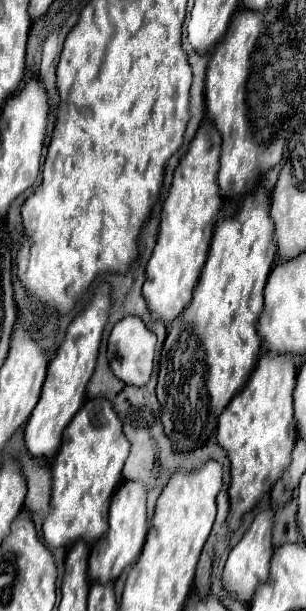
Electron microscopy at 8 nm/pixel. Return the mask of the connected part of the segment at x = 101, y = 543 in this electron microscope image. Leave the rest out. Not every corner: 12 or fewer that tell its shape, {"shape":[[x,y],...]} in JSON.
{"shape":[[125,481],[109,531],[93,545],[89,579],[115,581],[147,535],[145,485]]}

